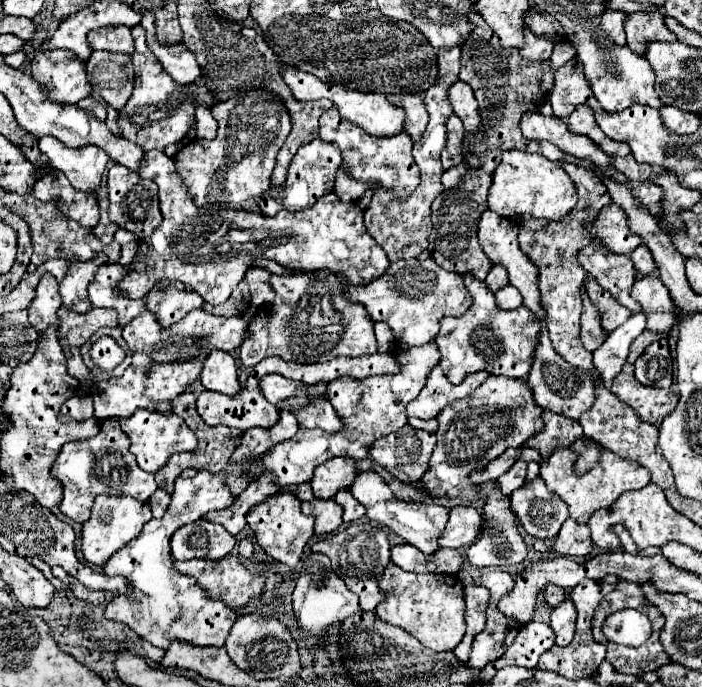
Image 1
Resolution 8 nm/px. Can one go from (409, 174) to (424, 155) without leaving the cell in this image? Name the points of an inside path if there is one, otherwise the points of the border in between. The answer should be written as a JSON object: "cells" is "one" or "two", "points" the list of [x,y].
{"cells":"two","points":[[379,187],[392,191],[394,196],[399,199],[414,193],[414,190],[419,186],[421,176],[420,169],[415,163],[412,154],[414,142]]}

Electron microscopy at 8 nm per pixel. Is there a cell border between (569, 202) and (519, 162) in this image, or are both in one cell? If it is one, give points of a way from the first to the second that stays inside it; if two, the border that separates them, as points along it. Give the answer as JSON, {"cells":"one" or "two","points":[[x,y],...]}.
{"cells":"one","points":[[544,184]]}

